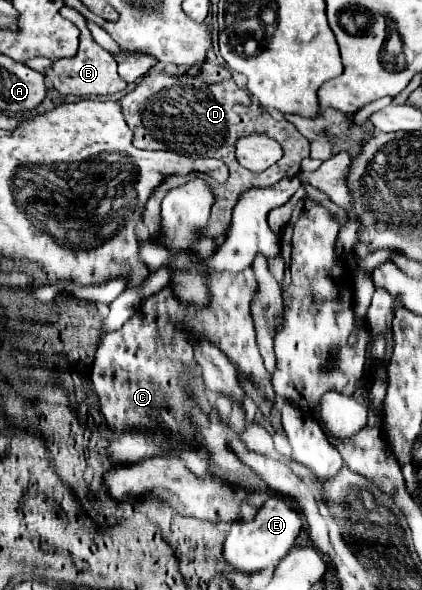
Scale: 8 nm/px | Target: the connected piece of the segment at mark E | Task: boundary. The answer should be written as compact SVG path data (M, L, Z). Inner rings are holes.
M272 496L258 508L258 512L252 520L238 522L232 528L232 532L224 540L222 554L224 554L226 562L242 574L252 574L262 568L274 568L292 548L294 538L298 536L300 528L302 528L302 518L300 518L296 506L282 500L280 496Z

